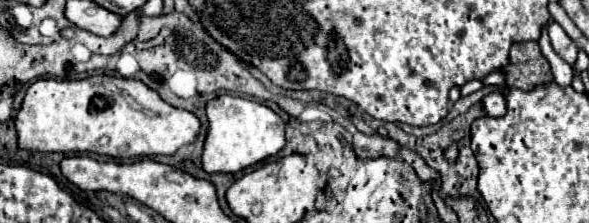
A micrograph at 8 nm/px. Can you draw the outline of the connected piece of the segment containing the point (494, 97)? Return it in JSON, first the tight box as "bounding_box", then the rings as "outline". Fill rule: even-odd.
{"bounding_box":[482,93,506,117],"outline":[[[490,93],[482,99],[482,109],[488,117],[502,117],[506,113],[506,99],[502,93]]]}

